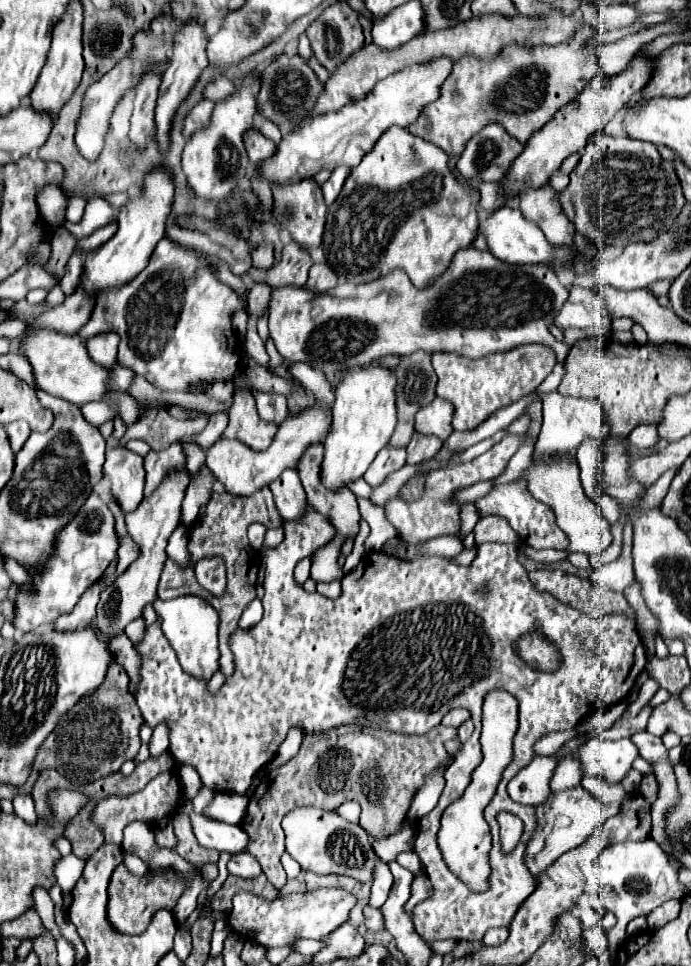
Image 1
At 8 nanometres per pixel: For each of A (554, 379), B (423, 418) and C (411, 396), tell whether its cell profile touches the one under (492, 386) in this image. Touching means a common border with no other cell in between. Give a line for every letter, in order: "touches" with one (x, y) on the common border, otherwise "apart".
A: touches (547, 376)
B: touches (453, 409)
C: touches (435, 374)

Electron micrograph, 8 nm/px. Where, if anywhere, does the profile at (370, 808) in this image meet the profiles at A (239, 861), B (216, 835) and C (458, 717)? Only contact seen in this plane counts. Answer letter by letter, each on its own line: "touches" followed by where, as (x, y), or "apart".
A: touches (256, 859)
B: touches (246, 835)
C: touches (449, 725)

